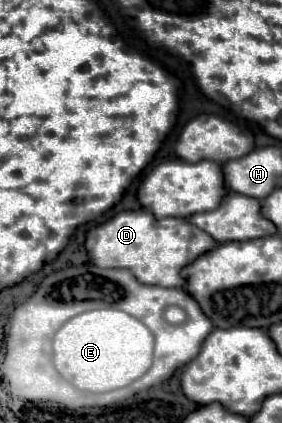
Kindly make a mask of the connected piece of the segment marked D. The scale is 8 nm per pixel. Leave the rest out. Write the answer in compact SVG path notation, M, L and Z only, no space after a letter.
M144 209L122 211L86 235L90 263L96 267L128 269L140 283L160 287L184 287L180 271L192 263L196 255L204 255L204 251L212 251L216 245L218 243L206 231L200 231L194 223L188 223L188 219L156 219Z

